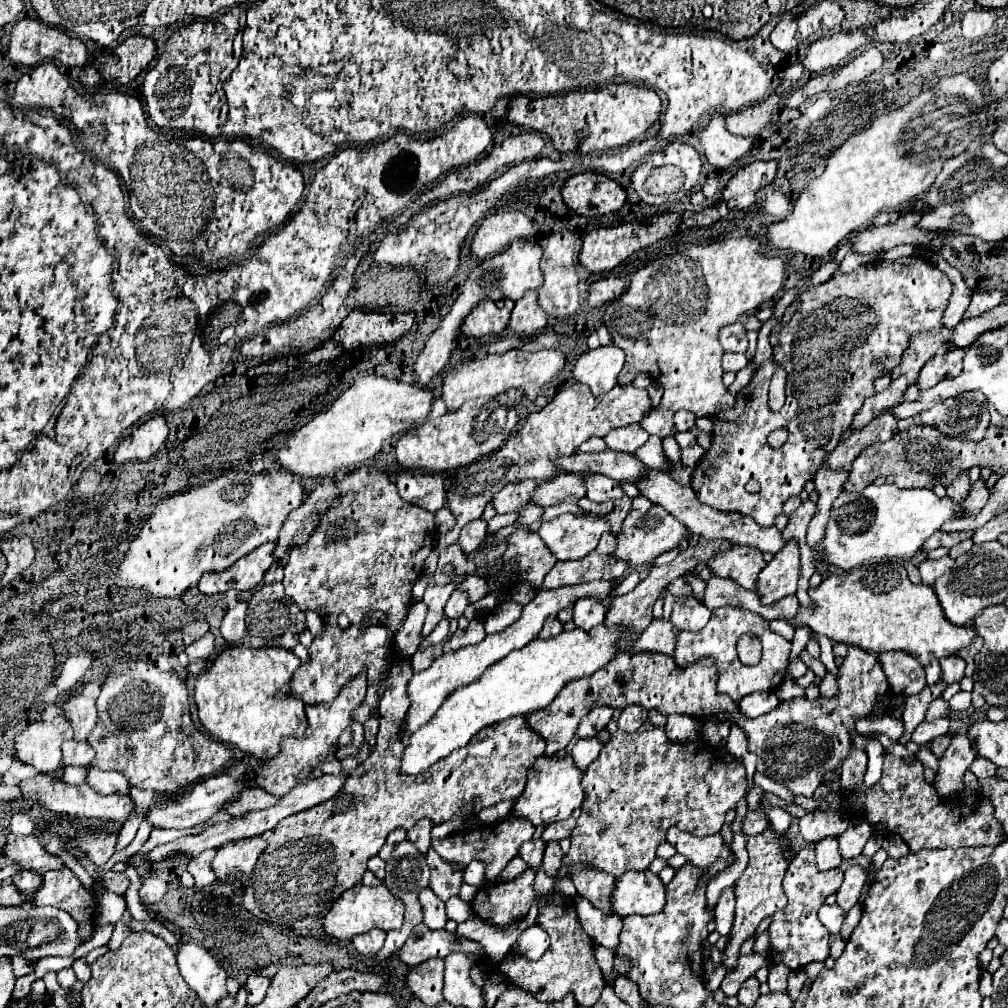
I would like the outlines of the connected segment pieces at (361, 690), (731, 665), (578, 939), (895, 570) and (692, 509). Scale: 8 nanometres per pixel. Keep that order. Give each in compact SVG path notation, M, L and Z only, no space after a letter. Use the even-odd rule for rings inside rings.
M362 672L362 676L356 676L354 680L350 680L346 688L342 688L340 696L334 702L306 706L308 728L304 730L304 734L298 738L284 738L278 756L270 760L268 758L260 760L258 768L248 770L250 782L272 796L284 796L294 786L294 780L302 780L302 776L310 776L314 768L320 768L326 774L340 774L342 762L334 758L336 742L340 734L352 724L352 712L354 708L358 708L358 704L362 704L364 696L366 696L366 676Z
M722 606L722 608L712 612L710 622L700 632L680 632L678 634L674 660L680 666L688 666L694 660L712 656L718 664L718 670L720 670L720 688L718 690L722 694L728 694L734 702L740 702L744 696L748 696L752 692L774 690L782 682L782 678L786 674L790 650L792 650L792 644L788 640L784 640L780 634L772 632L770 622L764 620L762 616L758 616L754 612L748 612L748 610L742 610L738 606ZM746 632L752 632L752 634L760 636L762 644L764 644L762 662L756 664L756 666L744 666L736 656L736 642Z
M556 892L538 898L536 924L542 930L546 930L546 934L550 936L550 948L546 950L546 954L540 960L534 962L534 960L520 956L518 952L510 952L500 962L490 964L490 968L488 968L488 956L480 956L478 958L480 966L490 974L494 974L494 970L498 970L500 974L506 976L508 984L522 988L524 992L532 994L540 1002L556 1002L556 1000L562 1000L564 996L572 994L578 1004L594 1006L602 988L606 986L606 982L604 982L602 970L594 958L594 942L590 940L590 936L586 936L586 932L582 930L582 926L578 922L574 898L556 894Z
M878 562L878 564L862 566L850 572L832 574L818 588L810 588L808 594L812 598L812 608L800 608L792 620L794 626L808 626L814 634L826 636L834 644L842 642L848 646L858 646L870 654L878 654L886 650L914 652L914 656L918 656L918 660L922 660L922 664L926 666L932 652L938 658L950 656L960 648L966 648L976 636L974 626L950 624L942 616L942 606L938 604L938 596L934 588L926 584L912 584L908 580L906 568L898 562Z
M646 468L644 472L646 476L640 478L640 482L636 484L640 494L646 496L650 502L666 508L672 516L676 516L678 520L682 520L682 524L696 536L702 536L706 540L728 540L732 544L748 544L748 546L754 546L762 552L770 552L770 554L776 554L778 550L784 548L786 540L782 538L782 532L776 528L776 526L770 526L770 528L762 528L758 526L752 518L748 516L742 516L738 512L718 512L706 504L702 504L698 498L696 498L696 492L686 484L678 484L676 480L672 480L668 474L656 470L656 468Z

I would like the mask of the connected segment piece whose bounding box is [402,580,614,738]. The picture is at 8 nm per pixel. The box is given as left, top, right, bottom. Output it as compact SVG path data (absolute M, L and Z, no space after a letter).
M592 580L592 582L586 582L586 584L566 586L566 588L558 588L558 590L540 590L538 596L522 608L522 616L512 626L508 626L504 632L488 634L476 646L466 646L466 648L456 650L456 652L438 656L436 662L430 668L426 668L422 672L416 672L410 680L410 684L408 684L408 694L410 694L412 706L410 706L410 710L404 718L406 720L406 730L404 730L402 738L410 736L410 732L414 732L414 728L422 728L422 724L426 724L426 720L430 720L430 716L434 716L434 712L440 708L442 700L446 700L446 696L450 692L454 692L454 688L460 688L462 684L468 684L468 680L474 680L488 666L496 664L498 660L502 660L512 650L518 650L524 644L528 644L530 640L534 640L538 636L538 632L542 630L542 624L548 616L556 616L562 608L572 610L574 600L578 600L582 596L590 596L590 598L600 600L600 602L610 602L612 590L614 590L612 582L604 582L604 580Z

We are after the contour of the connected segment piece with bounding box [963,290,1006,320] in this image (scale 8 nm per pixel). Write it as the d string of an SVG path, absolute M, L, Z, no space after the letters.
M992 290L988 292L974 292L970 306L964 314L963 320L976 317L980 314L990 310L999 304L1001 304L1005 298L1005 292L999 292L1003 290Z

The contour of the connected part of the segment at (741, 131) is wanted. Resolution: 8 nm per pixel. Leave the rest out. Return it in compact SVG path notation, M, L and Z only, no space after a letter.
M764 104L750 106L746 110L740 110L736 114L726 116L726 128L730 128L732 134L738 136L758 136L760 130L772 120L772 108Z

